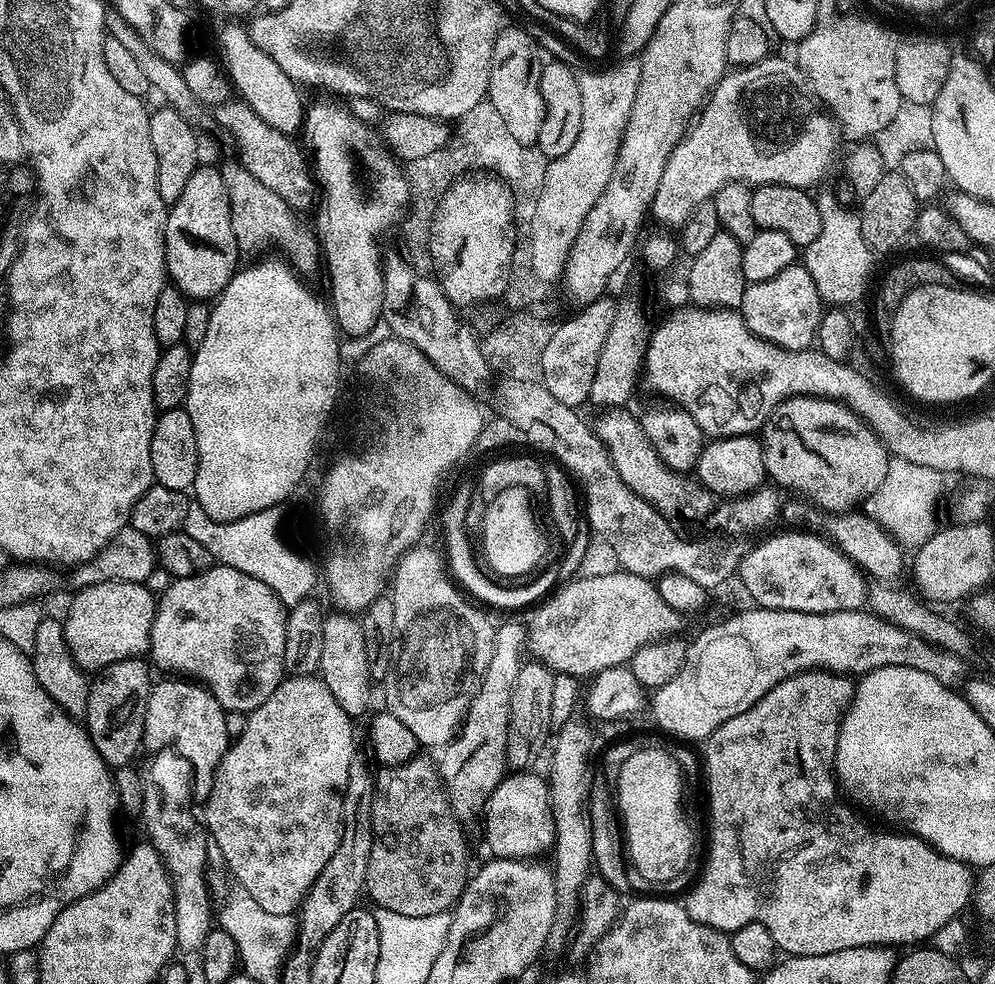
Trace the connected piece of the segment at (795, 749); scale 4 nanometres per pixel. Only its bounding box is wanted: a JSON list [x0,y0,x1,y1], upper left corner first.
[682,670,974,956]

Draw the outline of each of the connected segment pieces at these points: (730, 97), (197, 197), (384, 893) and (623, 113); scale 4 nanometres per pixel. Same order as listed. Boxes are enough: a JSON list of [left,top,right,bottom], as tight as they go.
[[650,54,842,226],[164,166,242,302],[364,754,470,918],[530,58,640,276]]

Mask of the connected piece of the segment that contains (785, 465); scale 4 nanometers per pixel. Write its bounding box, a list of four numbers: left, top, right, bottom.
[762,396,890,512]

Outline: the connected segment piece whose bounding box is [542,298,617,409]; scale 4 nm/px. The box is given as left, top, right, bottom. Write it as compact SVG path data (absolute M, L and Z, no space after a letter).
M601 298L583 305L573 320L553 331L550 342L546 342L546 350L542 350L542 387L550 390L558 402L566 402L566 406L579 409L580 404L589 403L590 382L594 382L594 374L598 370L598 354L602 350L602 342L606 342L606 334L614 322L615 299Z

